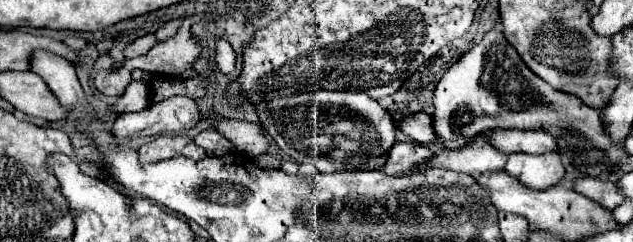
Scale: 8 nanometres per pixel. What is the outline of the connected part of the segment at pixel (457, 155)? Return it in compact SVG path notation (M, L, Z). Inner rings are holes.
M475 137L475 141L471 145L435 155L431 161L427 161L427 167L445 167L451 171L471 173L473 177L479 177L485 171L503 169L505 163L507 163L505 153L487 145L485 137Z

